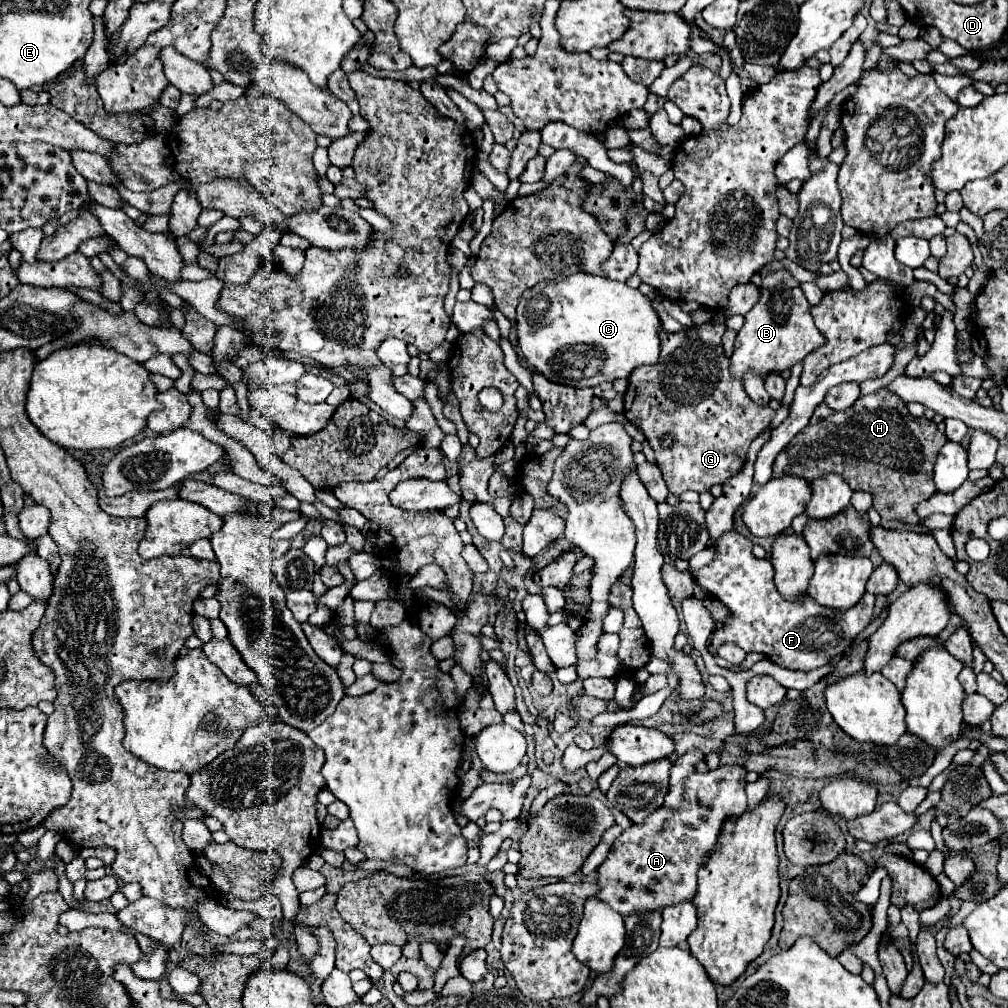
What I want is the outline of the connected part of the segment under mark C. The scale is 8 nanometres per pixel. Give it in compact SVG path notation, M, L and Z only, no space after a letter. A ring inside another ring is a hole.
M576 273L560 281L542 281L526 289L516 305L518 347L526 363L546 379L568 387L594 387L604 381L626 379L634 367L652 365L660 355L660 321L650 299L626 283L592 273Z

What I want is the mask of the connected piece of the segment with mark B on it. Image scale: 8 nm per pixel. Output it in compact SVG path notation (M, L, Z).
M780 269L764 277L758 303L744 315L744 325L736 335L734 355L730 357L732 373L744 377L748 371L756 371L756 375L766 377L772 371L790 369L822 343L824 337L812 321L810 303L806 301L800 283L786 269Z

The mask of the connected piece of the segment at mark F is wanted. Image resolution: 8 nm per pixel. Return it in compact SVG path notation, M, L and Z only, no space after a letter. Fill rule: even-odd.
M728 531L716 541L714 559L698 571L690 569L694 581L730 611L730 617L722 621L722 627L712 635L712 647L736 643L746 653L764 653L784 669L812 671L830 663L834 657L840 657L854 637L874 621L872 593L864 593L864 597L846 611L822 607L810 595L804 595L798 601L784 599L774 587L772 563L756 559L750 553L752 547L754 545L744 535Z

